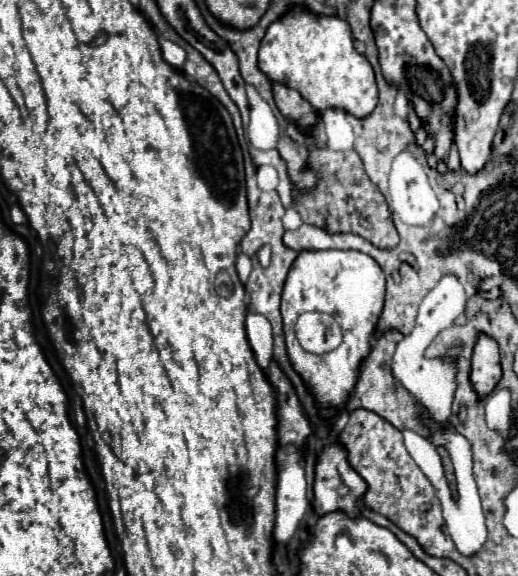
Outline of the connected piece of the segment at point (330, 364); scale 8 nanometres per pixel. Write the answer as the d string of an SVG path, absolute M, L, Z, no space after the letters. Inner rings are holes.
M357 250L299 252L297 260L293 262L281 300L287 352L295 370L303 376L305 384L315 394L323 416L333 416L335 410L341 408L351 394L359 374L357 368L371 350L369 338L375 332L383 308L383 298L385 274L367 254ZM303 312L323 312L333 316L333 320L341 326L343 342L329 354L309 354L303 350L295 338L295 322Z

